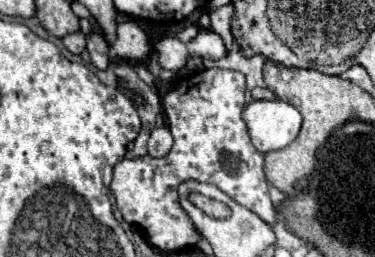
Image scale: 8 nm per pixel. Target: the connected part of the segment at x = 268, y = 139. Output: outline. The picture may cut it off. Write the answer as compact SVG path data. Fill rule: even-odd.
M278 98L252 100L244 108L242 118L248 126L252 144L264 154L286 148L294 142L302 126L302 114L292 104Z

